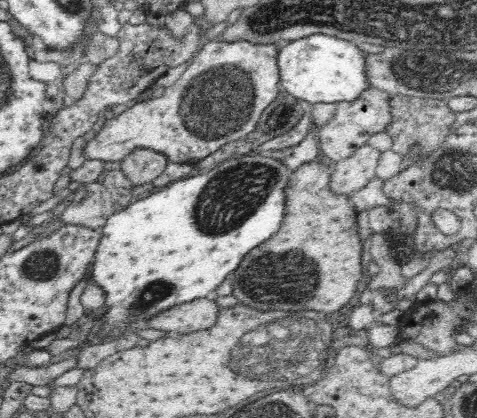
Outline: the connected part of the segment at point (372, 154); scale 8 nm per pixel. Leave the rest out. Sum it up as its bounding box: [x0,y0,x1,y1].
[330,143,381,195]

